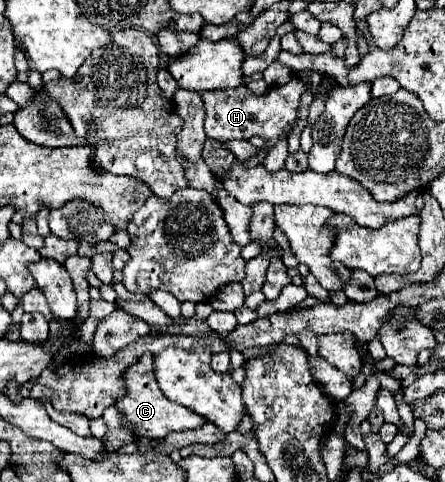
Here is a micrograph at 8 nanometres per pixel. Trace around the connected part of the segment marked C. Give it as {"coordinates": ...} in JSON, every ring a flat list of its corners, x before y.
{"coordinates":[[147,352,123,372,123,378,127,384,127,394,115,402,117,410,125,418,123,426,127,426,135,436,145,436,145,438,165,438,169,432,183,432,183,430,203,426,207,422,205,418,199,418,199,414,195,414,193,410,187,410,165,398,165,394,159,390,159,386,155,382,155,374,151,370,151,358,153,358,153,354]]}

